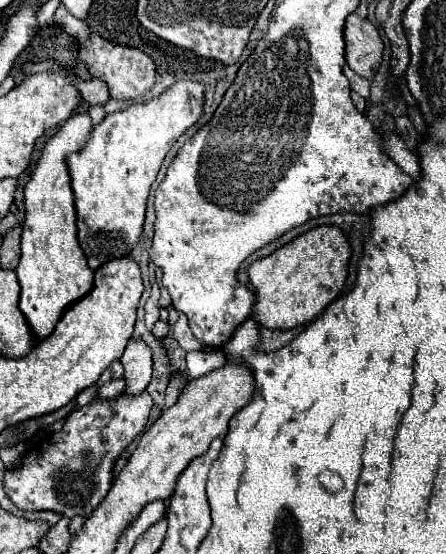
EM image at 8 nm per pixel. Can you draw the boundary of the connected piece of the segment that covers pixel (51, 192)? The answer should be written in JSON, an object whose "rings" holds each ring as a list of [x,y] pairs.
{"rings":[[[79,112],[63,122],[57,134],[45,144],[35,172],[25,186],[21,260],[15,272],[21,284],[19,308],[39,338],[49,336],[65,308],[93,288],[93,270],[87,266],[87,258],[77,242],[77,212],[67,168],[67,156],[81,150],[91,132],[93,124],[87,112]]]}

